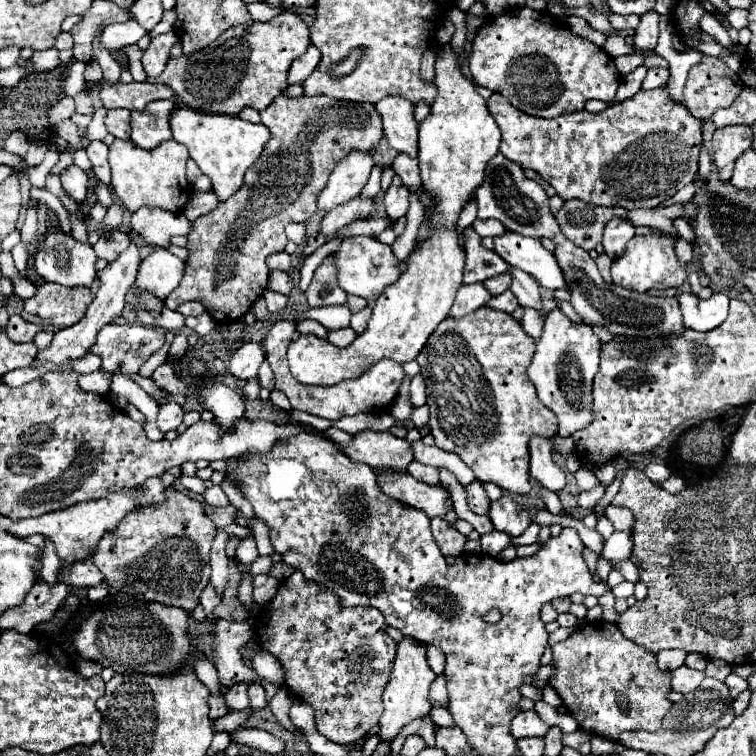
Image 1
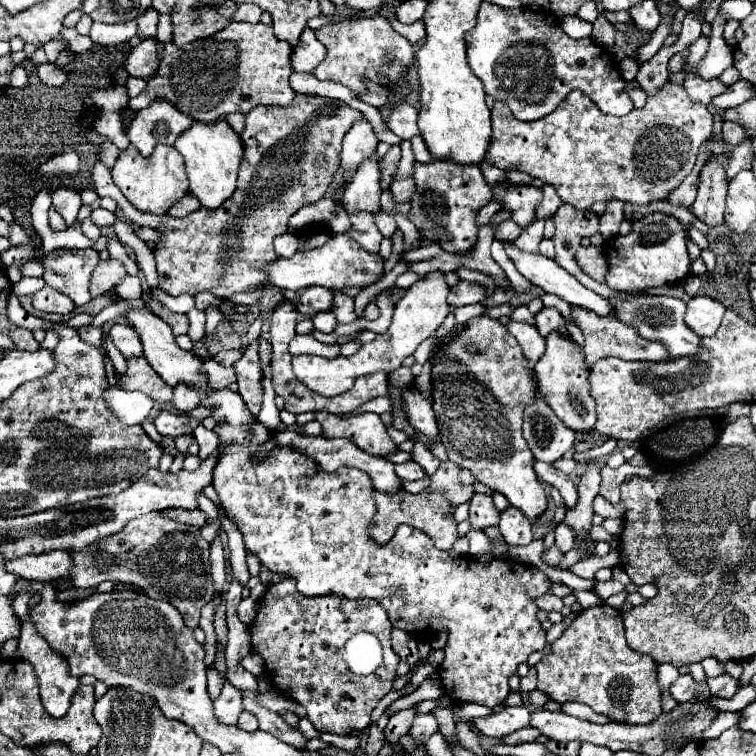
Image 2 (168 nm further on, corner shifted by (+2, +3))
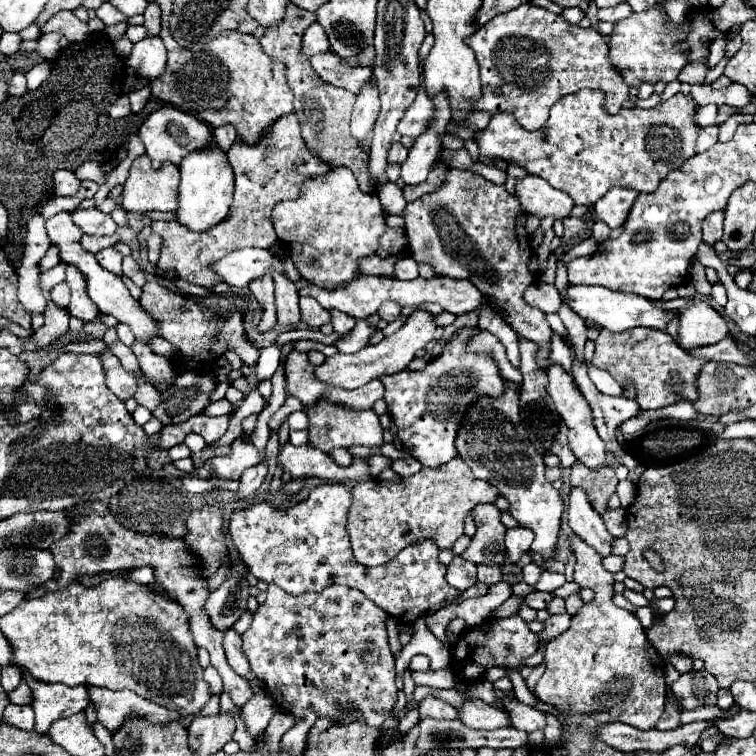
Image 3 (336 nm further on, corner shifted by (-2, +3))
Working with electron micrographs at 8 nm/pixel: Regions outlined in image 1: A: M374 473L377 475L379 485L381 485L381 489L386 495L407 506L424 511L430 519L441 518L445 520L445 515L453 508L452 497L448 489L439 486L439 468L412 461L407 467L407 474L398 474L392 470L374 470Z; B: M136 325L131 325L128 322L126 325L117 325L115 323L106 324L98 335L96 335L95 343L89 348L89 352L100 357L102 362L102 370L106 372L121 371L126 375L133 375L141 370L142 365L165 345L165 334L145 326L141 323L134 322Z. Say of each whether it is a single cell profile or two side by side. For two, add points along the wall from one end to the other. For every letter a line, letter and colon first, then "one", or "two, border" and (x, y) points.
A: two, border (407, 474), (411, 474), (422, 482), (438, 486)
B: one

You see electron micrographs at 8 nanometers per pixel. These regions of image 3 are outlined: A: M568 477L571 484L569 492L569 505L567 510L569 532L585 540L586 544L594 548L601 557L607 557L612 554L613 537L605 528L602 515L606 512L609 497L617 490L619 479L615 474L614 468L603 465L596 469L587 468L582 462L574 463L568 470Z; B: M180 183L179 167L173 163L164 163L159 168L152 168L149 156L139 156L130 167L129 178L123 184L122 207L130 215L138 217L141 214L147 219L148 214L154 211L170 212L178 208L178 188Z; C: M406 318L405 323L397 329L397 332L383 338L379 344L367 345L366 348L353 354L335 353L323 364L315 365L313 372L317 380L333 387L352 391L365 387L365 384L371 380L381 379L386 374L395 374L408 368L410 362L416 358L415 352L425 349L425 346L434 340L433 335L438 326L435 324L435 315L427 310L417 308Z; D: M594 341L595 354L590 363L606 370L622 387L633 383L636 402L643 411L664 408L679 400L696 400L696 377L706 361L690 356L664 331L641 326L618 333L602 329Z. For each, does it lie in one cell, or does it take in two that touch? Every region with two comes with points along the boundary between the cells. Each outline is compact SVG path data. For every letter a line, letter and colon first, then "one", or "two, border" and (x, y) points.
A: two, border (572, 487), (578, 486), (585, 493), (592, 507), (602, 514)
B: one
C: one
D: one

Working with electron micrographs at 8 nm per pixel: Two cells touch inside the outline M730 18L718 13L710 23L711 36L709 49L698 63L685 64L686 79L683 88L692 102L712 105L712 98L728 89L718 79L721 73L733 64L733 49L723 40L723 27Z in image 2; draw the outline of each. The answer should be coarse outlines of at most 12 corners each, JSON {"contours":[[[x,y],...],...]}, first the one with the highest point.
{"contours":[[[718,13],[710,23],[709,49],[686,73],[718,79],[733,64],[733,49],[723,40],[730,18]],[[686,73],[683,88],[692,102],[712,105],[728,89],[719,79]]]}

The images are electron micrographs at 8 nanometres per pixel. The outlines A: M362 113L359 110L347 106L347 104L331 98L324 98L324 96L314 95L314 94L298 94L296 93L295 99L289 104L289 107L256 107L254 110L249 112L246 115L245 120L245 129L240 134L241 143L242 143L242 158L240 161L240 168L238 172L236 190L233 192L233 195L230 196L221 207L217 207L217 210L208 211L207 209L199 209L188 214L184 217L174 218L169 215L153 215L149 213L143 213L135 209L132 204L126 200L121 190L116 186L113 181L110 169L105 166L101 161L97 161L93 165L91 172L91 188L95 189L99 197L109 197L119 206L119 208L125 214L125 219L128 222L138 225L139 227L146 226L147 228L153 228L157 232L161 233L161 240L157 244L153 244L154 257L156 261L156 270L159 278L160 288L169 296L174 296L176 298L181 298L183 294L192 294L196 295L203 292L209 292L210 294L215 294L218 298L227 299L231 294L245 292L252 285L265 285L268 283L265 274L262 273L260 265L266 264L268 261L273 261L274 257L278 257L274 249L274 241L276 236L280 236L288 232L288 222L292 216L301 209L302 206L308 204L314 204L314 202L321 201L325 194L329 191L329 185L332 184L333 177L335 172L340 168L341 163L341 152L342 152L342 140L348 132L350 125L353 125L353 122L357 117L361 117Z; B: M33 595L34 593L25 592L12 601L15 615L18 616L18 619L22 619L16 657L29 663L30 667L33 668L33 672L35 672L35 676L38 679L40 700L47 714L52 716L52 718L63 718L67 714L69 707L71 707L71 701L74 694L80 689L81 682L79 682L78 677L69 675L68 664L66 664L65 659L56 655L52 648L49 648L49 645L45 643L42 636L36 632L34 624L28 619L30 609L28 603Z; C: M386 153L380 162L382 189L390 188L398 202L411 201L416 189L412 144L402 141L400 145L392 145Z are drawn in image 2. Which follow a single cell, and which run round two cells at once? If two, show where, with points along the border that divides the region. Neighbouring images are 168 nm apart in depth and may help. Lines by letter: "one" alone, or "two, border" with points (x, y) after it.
A: one
B: one
C: two, border (400, 145), (400, 159), (396, 172), (390, 181), (390, 187)

